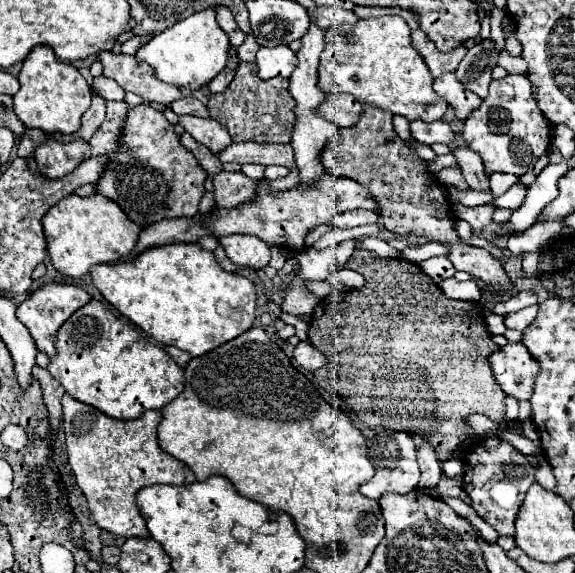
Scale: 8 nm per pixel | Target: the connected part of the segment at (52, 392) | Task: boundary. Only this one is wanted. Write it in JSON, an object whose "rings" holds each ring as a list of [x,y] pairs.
{"rings":[[[34,365],[32,367],[32,375],[40,381],[42,385],[42,395],[44,395],[44,403],[50,411],[50,425],[52,425],[52,431],[56,431],[58,423],[60,423],[60,417],[62,417],[62,407],[60,407],[60,399],[64,395],[64,389],[62,385],[42,367]]]}

